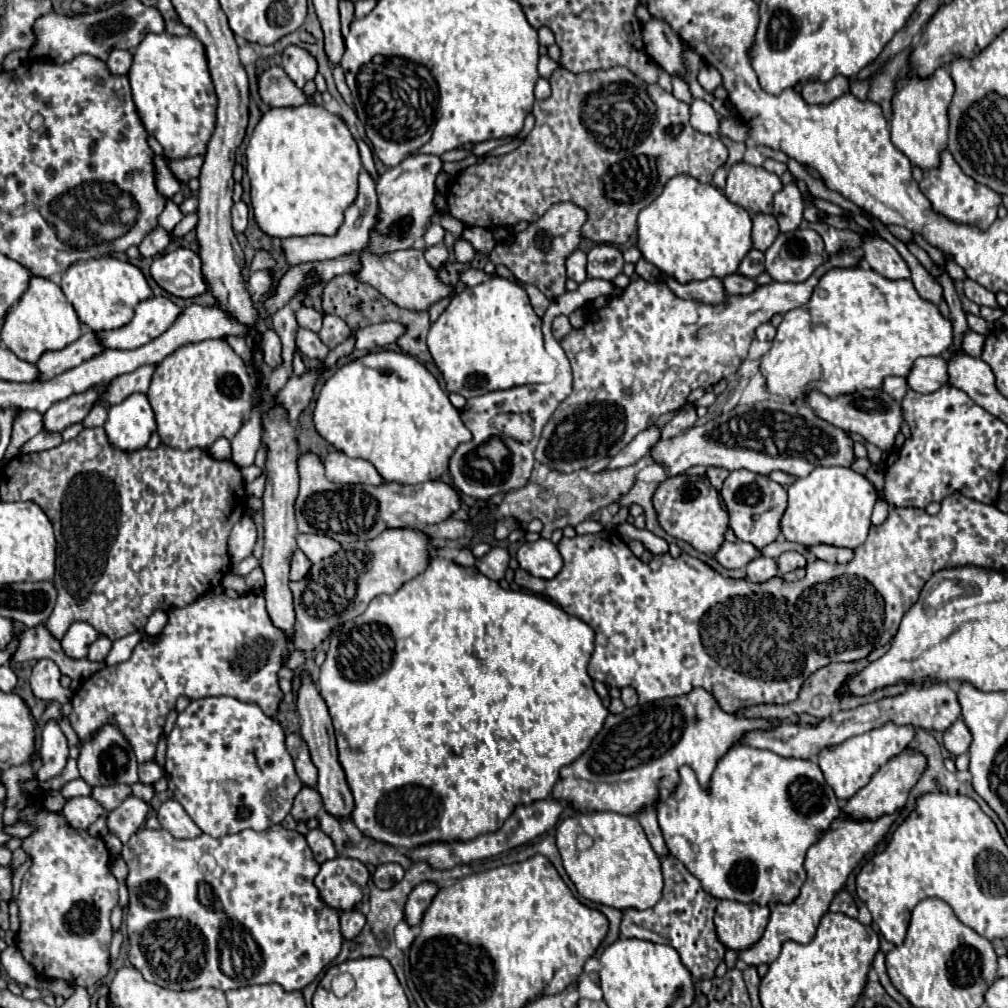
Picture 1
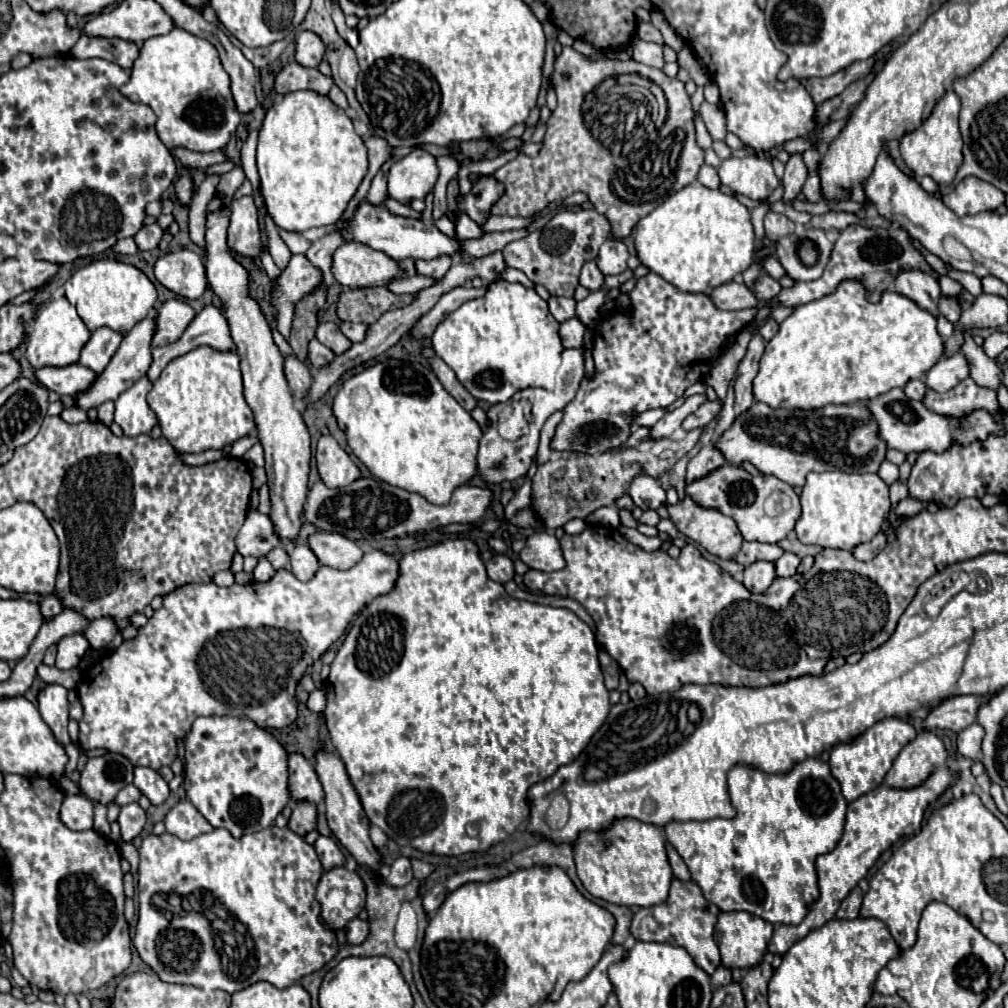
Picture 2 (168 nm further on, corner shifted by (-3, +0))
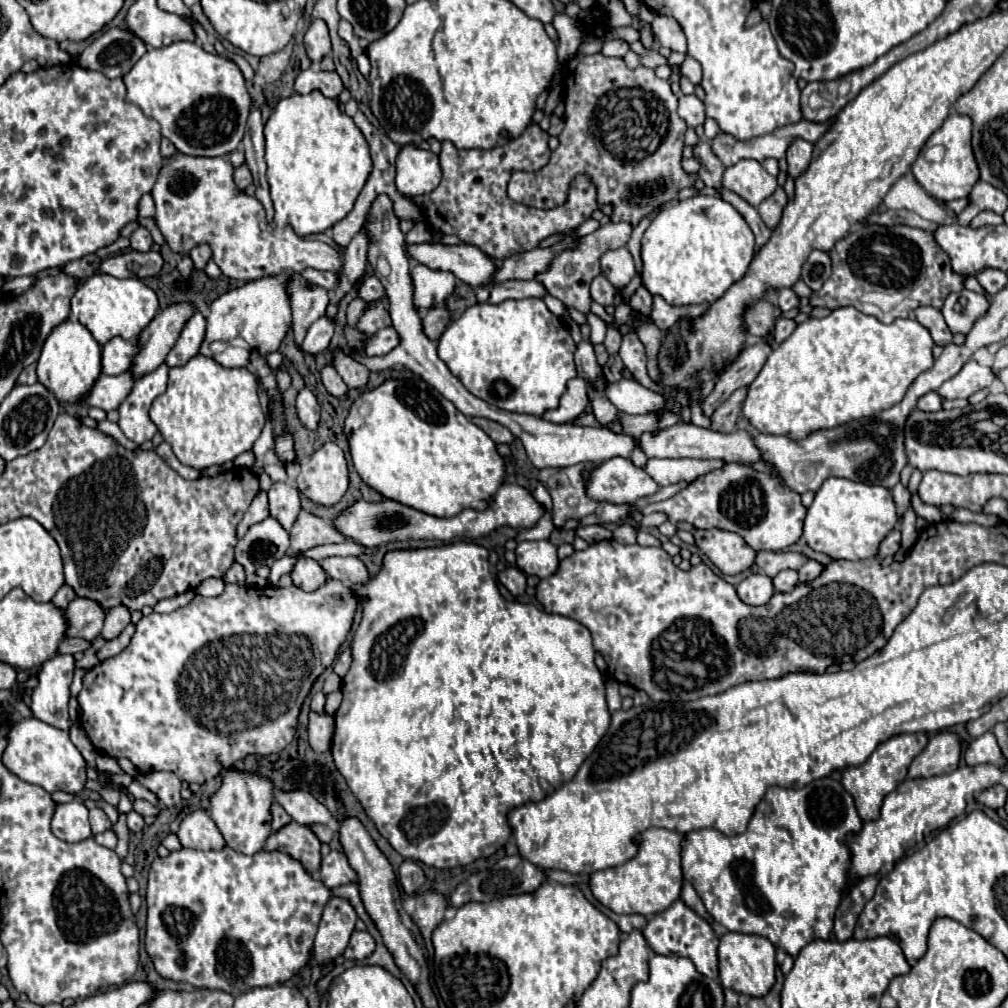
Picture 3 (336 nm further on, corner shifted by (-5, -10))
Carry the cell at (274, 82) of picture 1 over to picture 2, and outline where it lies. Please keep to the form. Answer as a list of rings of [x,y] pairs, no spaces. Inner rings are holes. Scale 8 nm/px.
[[[297,62],[287,64],[275,78],[275,90],[279,94],[287,94],[293,90],[315,90],[319,94],[327,94],[331,86],[331,76],[323,76],[317,68],[305,68]]]

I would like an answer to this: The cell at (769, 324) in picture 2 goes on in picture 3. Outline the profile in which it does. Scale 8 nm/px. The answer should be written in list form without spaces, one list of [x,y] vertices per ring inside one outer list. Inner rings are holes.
[[[781,318],[777,320],[775,324],[775,344],[781,344],[785,338],[789,338],[789,334],[795,330],[795,322],[793,320],[787,320],[787,318]]]

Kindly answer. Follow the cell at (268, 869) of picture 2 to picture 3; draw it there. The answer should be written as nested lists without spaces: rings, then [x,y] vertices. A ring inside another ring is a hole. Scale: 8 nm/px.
[[[229,846],[221,848],[221,850],[189,850],[189,848],[181,848],[171,852],[167,858],[155,858],[151,868],[149,868],[149,878],[147,878],[147,932],[145,932],[145,950],[149,954],[149,958],[153,960],[153,966],[157,970],[157,974],[161,978],[173,980],[173,982],[187,982],[195,988],[209,988],[209,990],[223,990],[227,994],[243,994],[249,992],[253,988],[259,986],[275,986],[275,984],[285,984],[289,982],[293,976],[297,976],[307,964],[313,962],[313,940],[317,934],[317,926],[321,920],[321,912],[325,908],[325,904],[329,902],[329,888],[325,888],[325,884],[321,884],[321,880],[315,880],[301,862],[293,860],[289,854],[283,852],[267,852],[261,850],[253,856],[245,856],[239,854],[235,850],[231,850]]]

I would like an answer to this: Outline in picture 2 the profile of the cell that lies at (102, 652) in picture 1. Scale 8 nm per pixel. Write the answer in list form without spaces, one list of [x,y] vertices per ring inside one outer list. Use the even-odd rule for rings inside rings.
[[[103,616],[103,618],[91,620],[87,630],[83,632],[83,636],[89,642],[89,646],[95,648],[95,650],[107,648],[107,644],[115,638],[115,634],[117,634],[117,624],[115,624],[115,620],[111,616]]]

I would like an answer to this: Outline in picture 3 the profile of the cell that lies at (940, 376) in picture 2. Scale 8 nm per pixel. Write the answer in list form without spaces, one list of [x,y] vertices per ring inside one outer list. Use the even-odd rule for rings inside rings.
[[[969,360],[961,372],[957,372],[953,378],[949,378],[941,388],[937,388],[937,394],[947,400],[955,398],[969,398],[977,390],[989,386],[995,380],[995,374],[991,368],[977,364],[975,360]]]

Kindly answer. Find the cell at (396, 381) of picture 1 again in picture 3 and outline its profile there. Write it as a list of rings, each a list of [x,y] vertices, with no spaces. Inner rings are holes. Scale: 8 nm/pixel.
[[[385,380],[381,386],[363,392],[349,408],[345,434],[351,446],[353,466],[371,488],[385,498],[431,516],[451,518],[463,508],[483,510],[505,478],[503,460],[495,450],[495,442],[461,414],[453,402],[441,396],[435,388],[429,388],[423,380]]]

